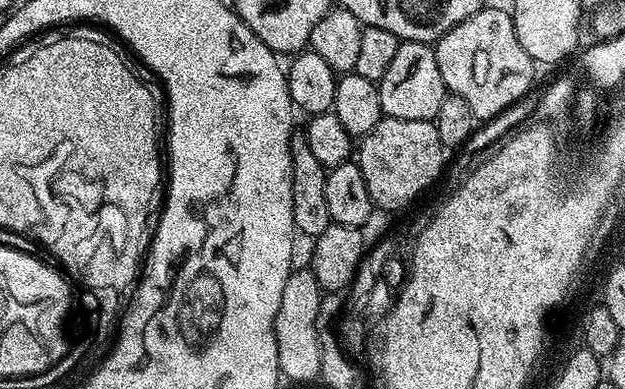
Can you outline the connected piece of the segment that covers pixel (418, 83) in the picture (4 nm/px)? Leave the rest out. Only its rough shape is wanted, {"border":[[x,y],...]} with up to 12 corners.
{"border":[[404,40],[377,81],[384,116],[434,121],[434,47]]}

